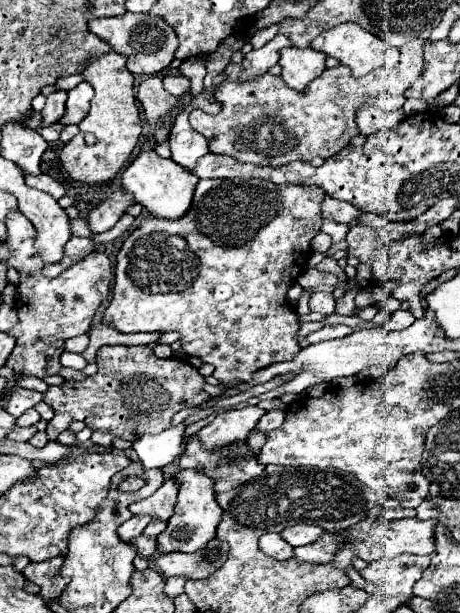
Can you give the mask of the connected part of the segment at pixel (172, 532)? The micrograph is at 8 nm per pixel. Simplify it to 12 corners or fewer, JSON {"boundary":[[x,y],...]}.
{"boundary":[[177,470],[175,512],[157,550],[195,552],[215,538],[215,480]]}

